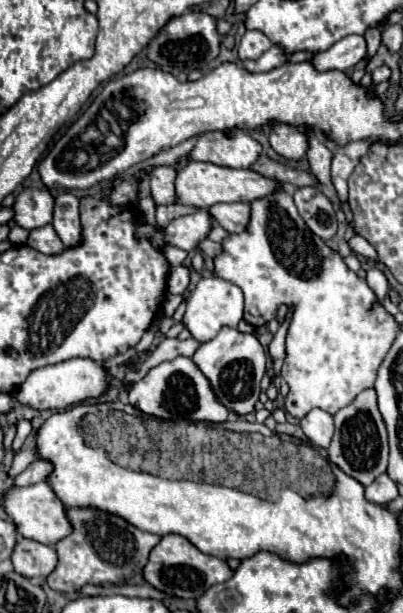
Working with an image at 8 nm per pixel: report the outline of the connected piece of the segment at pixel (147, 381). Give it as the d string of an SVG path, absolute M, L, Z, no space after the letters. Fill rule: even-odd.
M174 358L170 362L162 362L156 368L152 368L140 382L132 386L128 392L128 402L136 406L138 410L152 414L156 418L164 420L178 420L186 418L192 422L226 422L232 414L230 408L220 404L218 396L214 394L208 378L198 370L192 358Z

